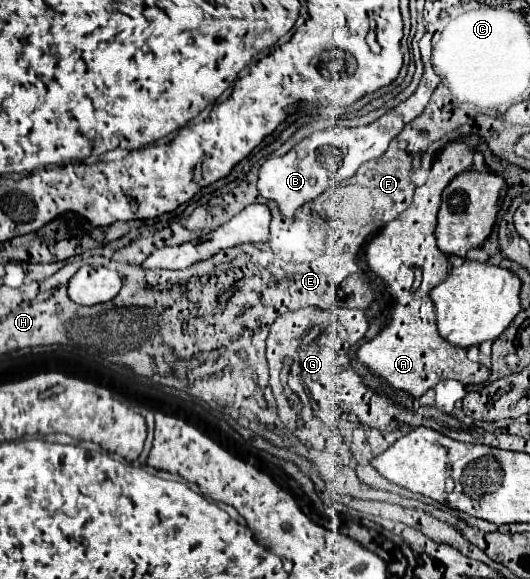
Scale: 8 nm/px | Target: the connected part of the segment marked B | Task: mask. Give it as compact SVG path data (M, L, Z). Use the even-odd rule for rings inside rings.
M423 34L419 40L423 64L425 64L425 74L423 80L417 88L417 92L399 108L393 108L379 120L367 124L367 126L357 126L357 128L329 128L323 132L313 132L309 138L301 140L291 152L287 152L281 158L269 158L261 170L259 170L259 180L257 188L259 194L267 200L273 200L279 206L279 212L293 220L297 208L301 208L305 202L315 200L321 196L327 188L335 188L339 182L351 178L357 168L373 158L379 158L387 152L389 142L409 124L413 122L419 114L423 114L433 90L439 84L439 76L433 72L431 66L431 34Z

